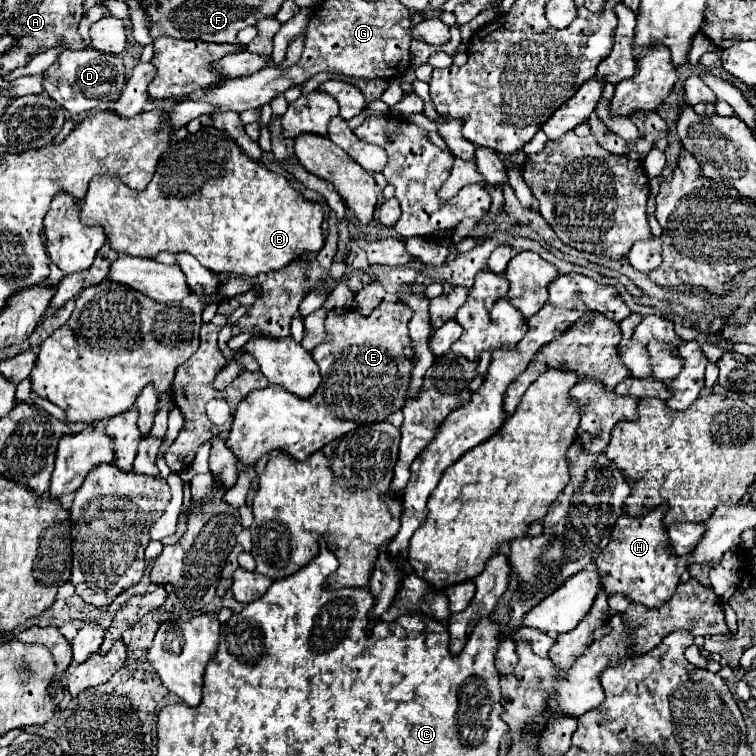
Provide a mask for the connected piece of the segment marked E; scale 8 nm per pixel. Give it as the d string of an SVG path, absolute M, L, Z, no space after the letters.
M381 302L367 318L355 312L329 314L325 328L333 340L313 350L323 376L321 388L309 400L297 400L297 396L289 396L283 388L269 384L263 390L255 390L237 406L227 436L227 446L237 458L237 472L255 466L261 456L273 450L287 452L295 460L307 460L335 438L363 424L383 422L391 412L401 410L413 368L413 360L403 356L403 346L411 344L407 332L411 316L411 308L403 302Z

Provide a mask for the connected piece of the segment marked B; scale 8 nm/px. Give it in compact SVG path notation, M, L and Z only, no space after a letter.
M215 128L199 130L197 134L189 134L185 140L171 144L161 156L153 180L141 192L125 188L117 178L95 176L81 206L81 224L101 226L109 246L119 254L155 258L159 252L187 252L215 274L249 278L277 272L303 254L319 252L323 248L321 222L321 204L307 202L281 174L255 164L229 136Z

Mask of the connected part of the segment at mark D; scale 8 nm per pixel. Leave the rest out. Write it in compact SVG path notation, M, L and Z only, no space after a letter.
M93 48L81 52L61 52L61 56L43 72L45 92L71 114L89 110L113 110L113 102L121 96L125 84L125 66L119 56L105 56Z

